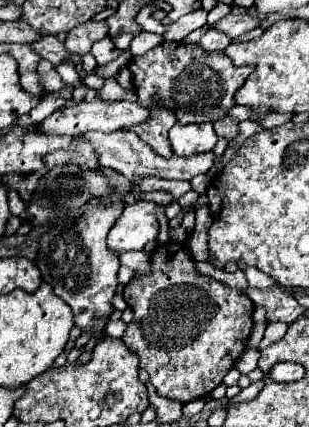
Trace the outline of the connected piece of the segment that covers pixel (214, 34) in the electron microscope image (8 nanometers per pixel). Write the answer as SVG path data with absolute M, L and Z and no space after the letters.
M209 28L205 32L205 36L199 40L201 48L209 50L209 52L213 52L213 50L225 50L229 42L231 42L231 38L225 36L225 34L221 34L221 32L217 32L215 28Z

